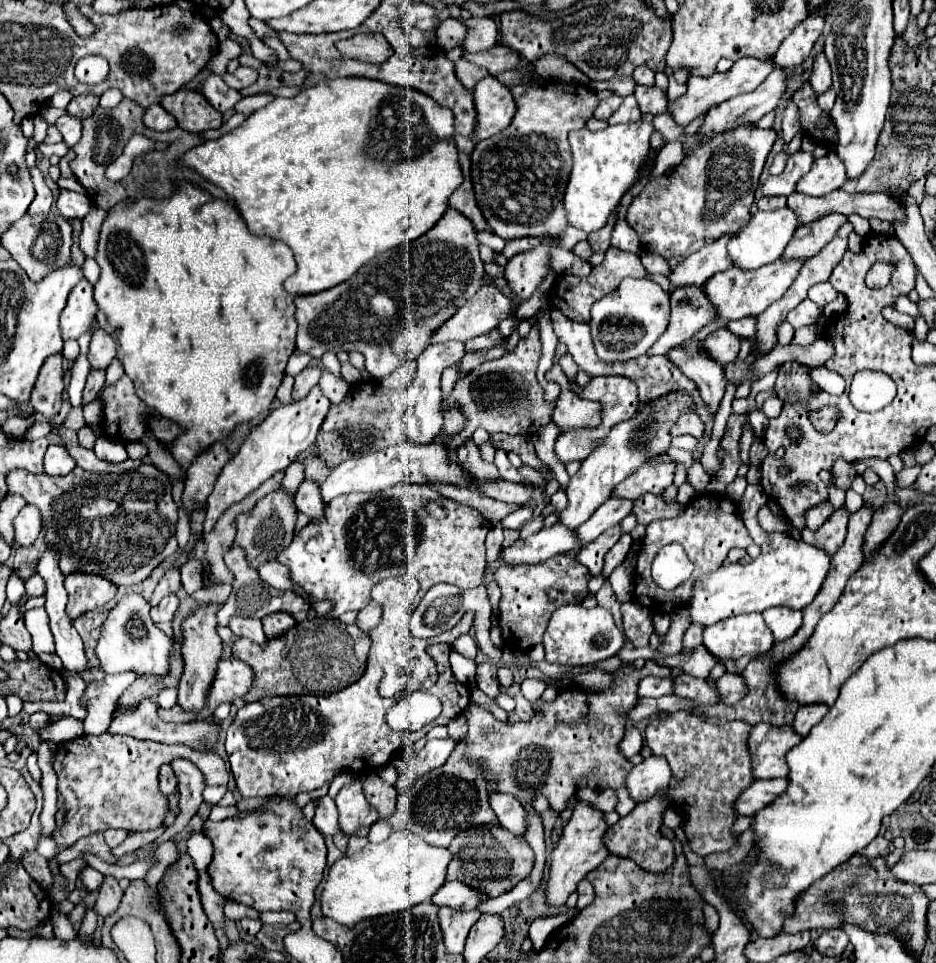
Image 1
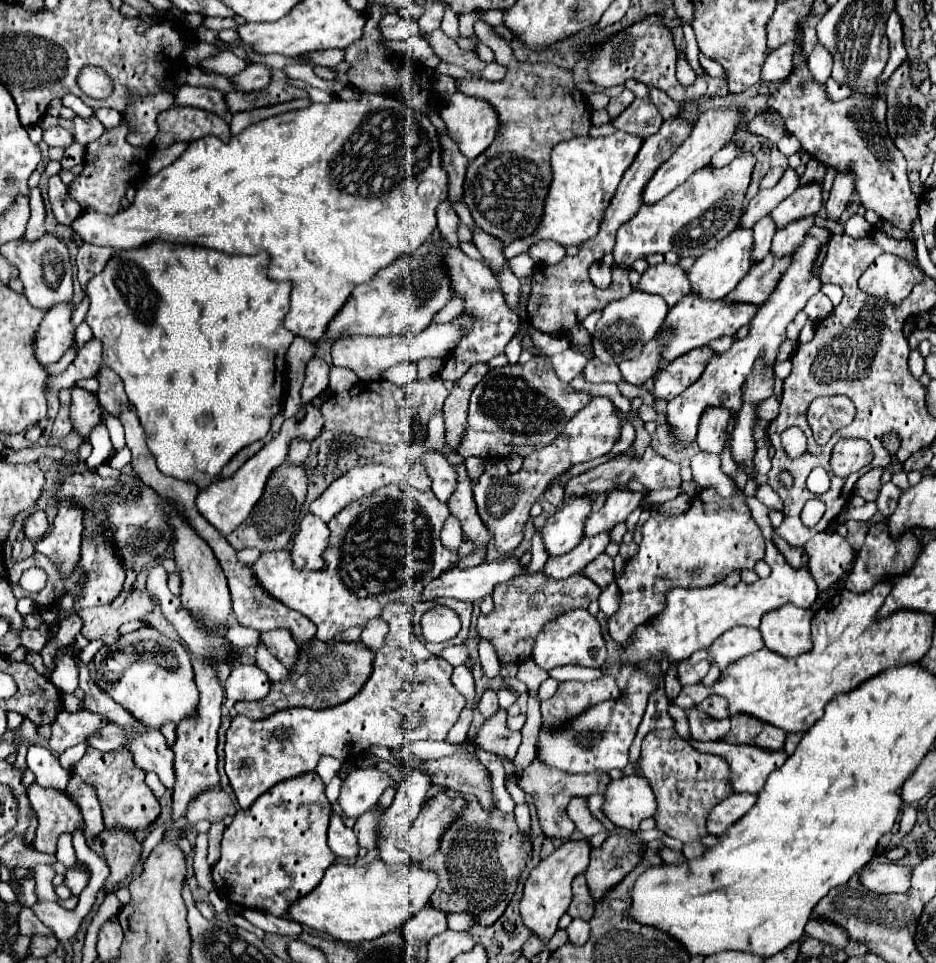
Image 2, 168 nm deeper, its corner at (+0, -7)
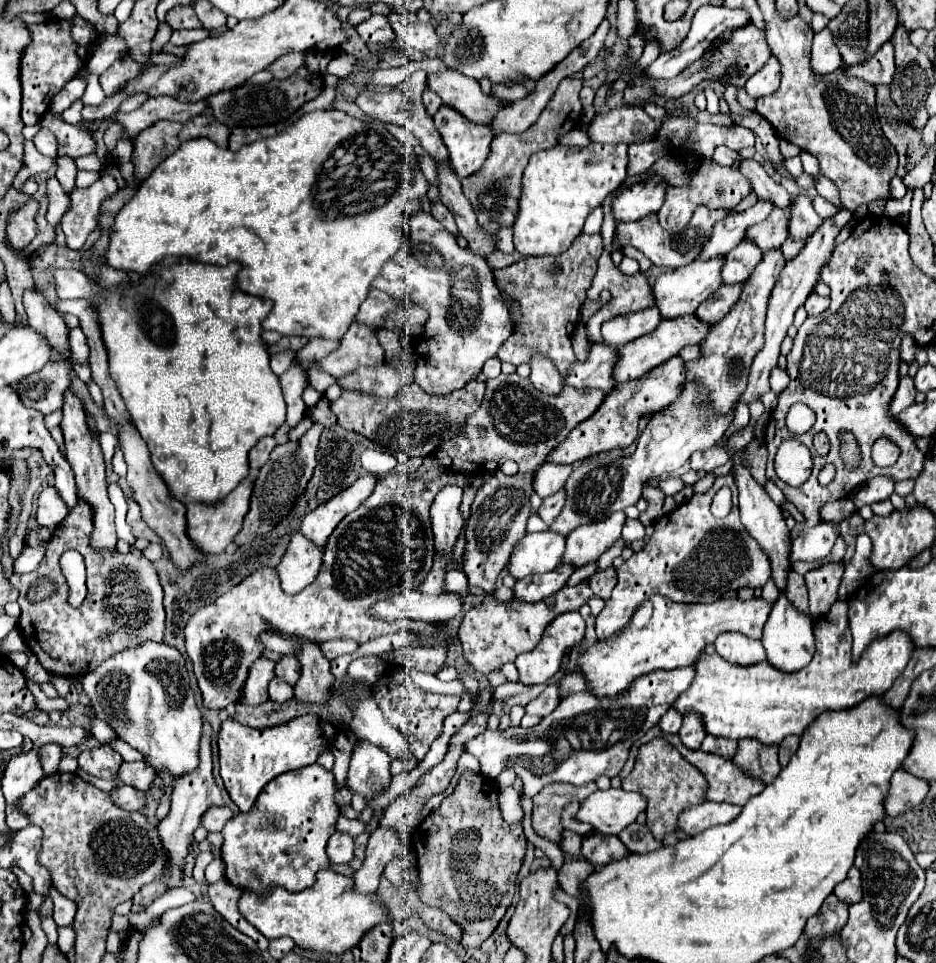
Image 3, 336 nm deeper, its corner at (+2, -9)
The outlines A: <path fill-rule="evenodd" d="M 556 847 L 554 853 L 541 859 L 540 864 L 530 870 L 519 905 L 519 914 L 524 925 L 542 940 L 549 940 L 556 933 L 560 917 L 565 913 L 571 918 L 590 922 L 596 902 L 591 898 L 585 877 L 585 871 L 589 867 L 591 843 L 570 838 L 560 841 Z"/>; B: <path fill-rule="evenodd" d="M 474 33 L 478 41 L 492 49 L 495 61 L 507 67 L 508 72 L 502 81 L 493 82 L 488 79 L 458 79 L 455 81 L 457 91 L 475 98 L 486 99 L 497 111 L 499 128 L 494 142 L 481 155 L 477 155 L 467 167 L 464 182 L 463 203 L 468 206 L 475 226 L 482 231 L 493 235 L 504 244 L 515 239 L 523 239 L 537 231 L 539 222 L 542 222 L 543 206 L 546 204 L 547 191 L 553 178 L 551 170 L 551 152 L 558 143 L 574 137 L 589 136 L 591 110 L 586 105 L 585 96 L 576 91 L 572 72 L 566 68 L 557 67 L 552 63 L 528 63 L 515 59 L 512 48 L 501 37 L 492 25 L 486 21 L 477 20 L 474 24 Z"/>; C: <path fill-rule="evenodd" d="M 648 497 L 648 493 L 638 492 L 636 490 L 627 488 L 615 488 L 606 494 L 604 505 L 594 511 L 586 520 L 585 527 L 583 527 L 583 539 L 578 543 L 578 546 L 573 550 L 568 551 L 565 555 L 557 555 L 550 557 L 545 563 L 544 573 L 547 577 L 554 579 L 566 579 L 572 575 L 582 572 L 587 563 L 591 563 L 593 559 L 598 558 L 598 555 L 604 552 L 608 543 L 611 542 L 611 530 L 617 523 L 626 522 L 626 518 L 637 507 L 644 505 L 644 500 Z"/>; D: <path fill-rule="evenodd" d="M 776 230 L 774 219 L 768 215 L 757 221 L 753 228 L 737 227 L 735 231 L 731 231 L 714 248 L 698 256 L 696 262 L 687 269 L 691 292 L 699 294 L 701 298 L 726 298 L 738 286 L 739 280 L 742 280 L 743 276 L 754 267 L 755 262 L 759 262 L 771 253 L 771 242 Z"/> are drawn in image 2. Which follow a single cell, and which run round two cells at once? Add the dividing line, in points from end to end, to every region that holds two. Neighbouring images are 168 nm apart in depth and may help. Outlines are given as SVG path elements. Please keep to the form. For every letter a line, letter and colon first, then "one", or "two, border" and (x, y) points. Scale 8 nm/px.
A: two, border (584, 874), (579, 873), (571, 883), (572, 898), (567, 912)
B: one
C: two, border (610, 530), (606, 529), (599, 533), (583, 536)
D: two, border (753, 228), (753, 250), (750, 253), (750, 257), (754, 262)

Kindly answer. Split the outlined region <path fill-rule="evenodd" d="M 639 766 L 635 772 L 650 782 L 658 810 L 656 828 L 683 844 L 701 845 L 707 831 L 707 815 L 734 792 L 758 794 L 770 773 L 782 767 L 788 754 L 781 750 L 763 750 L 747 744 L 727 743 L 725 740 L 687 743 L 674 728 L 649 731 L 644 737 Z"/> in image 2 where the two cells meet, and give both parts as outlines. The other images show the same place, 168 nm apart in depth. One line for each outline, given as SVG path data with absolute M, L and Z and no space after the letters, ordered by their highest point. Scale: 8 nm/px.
M674 728L649 731L644 737L639 766L635 772L650 782L658 810L656 828L683 844L701 845L707 831L707 815L729 795L732 795L730 764L720 755L695 749L676 733Z
M725 740L712 742L691 742L703 753L720 755L730 764L732 790L738 793L758 794L762 791L770 773L782 767L788 754L781 750L763 750L747 744L727 743Z

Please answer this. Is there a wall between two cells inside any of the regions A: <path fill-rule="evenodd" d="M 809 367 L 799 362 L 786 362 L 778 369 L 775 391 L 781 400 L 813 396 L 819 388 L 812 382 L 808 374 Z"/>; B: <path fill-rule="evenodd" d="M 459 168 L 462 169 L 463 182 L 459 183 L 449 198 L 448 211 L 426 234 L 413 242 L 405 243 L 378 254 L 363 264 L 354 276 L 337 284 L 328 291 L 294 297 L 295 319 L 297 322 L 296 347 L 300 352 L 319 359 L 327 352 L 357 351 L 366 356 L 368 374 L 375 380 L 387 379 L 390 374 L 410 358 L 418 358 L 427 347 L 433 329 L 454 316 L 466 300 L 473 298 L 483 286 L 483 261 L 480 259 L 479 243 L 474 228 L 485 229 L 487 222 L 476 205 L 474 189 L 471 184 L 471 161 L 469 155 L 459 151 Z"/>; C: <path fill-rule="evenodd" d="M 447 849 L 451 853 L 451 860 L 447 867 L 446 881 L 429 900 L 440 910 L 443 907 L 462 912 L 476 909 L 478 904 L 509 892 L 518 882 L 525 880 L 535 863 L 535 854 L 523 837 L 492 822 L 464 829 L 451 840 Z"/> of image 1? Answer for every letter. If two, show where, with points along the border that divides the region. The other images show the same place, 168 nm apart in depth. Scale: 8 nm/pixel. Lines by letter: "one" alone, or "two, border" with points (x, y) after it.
A: one
B: two, border (448, 207), (455, 208), (475, 226)
C: two, border (446, 881), (456, 880), (464, 883), (489, 898)

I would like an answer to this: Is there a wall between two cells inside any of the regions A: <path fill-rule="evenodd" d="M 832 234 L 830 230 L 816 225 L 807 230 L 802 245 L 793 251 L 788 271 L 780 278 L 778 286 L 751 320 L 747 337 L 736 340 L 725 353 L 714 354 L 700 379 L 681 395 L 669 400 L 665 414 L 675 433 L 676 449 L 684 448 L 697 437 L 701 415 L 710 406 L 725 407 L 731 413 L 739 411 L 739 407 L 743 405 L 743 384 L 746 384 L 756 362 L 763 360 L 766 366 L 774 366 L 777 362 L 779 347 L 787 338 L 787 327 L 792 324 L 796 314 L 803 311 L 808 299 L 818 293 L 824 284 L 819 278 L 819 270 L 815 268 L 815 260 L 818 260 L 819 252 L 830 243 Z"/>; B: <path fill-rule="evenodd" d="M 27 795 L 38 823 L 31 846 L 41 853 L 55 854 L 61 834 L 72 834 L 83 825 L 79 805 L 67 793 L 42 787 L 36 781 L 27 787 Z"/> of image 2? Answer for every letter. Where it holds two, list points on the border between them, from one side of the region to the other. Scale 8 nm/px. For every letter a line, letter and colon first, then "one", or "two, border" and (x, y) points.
A: one
B: one

